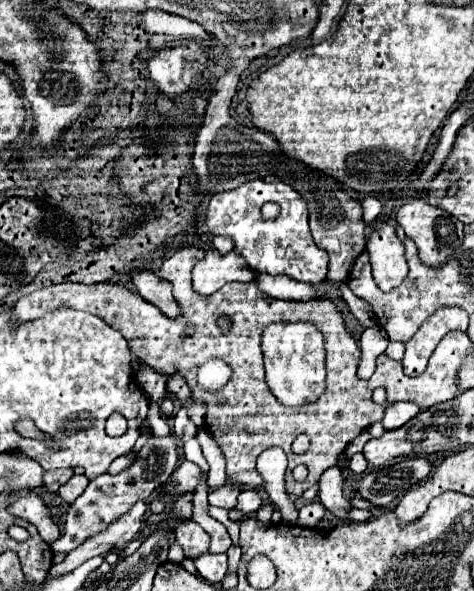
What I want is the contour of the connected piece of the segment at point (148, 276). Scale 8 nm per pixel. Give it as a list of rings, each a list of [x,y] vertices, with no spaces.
[[[139,270],[131,274],[131,282],[139,296],[153,306],[157,306],[165,316],[175,318],[179,314],[179,306],[171,294],[171,284],[149,270]]]

